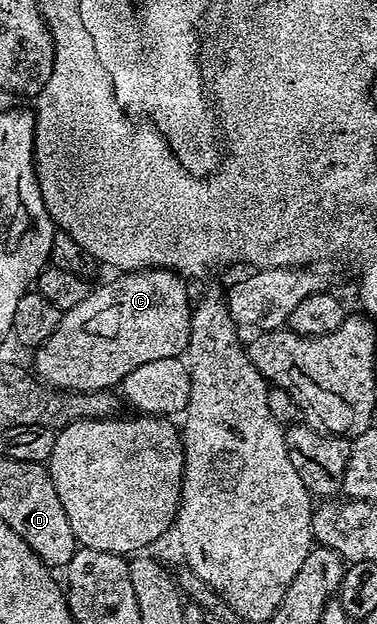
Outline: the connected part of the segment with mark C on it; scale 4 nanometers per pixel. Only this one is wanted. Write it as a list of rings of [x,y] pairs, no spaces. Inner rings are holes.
[[[150,268],[139,272],[129,272],[127,274],[117,275],[117,280],[112,280],[109,284],[104,284],[101,288],[93,287],[89,291],[86,302],[82,302],[82,306],[74,306],[74,310],[63,313],[60,318],[60,324],[56,327],[56,332],[46,343],[39,345],[35,349],[36,368],[34,372],[41,381],[47,382],[51,387],[61,390],[71,390],[73,392],[94,392],[97,390],[108,390],[119,385],[126,374],[130,374],[130,370],[134,370],[138,366],[142,366],[142,362],[154,362],[154,358],[176,358],[179,352],[183,353],[188,347],[188,335],[192,329],[192,313],[193,309],[188,308],[188,288],[185,277],[171,271],[167,268]]]

